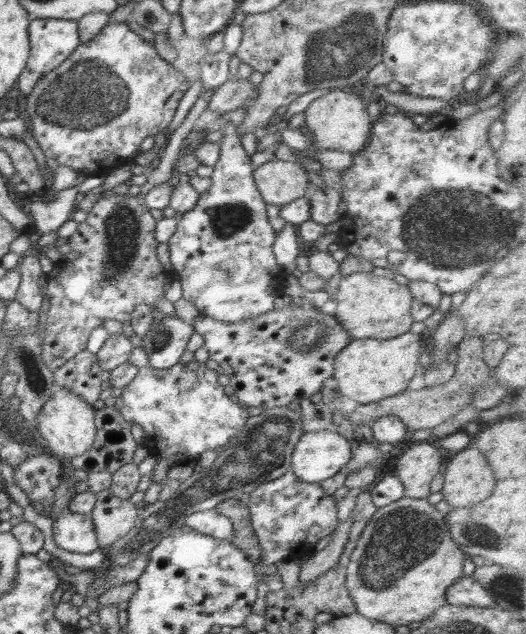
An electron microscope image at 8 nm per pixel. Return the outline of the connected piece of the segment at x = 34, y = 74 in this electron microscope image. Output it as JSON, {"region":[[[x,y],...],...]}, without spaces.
{"region":[[[32,17],[28,27],[30,41],[30,57],[26,67],[18,77],[18,88],[24,97],[28,97],[40,78],[56,69],[65,62],[73,53],[74,49],[81,43],[77,29],[77,21],[64,20],[61,18],[36,19]]]}

